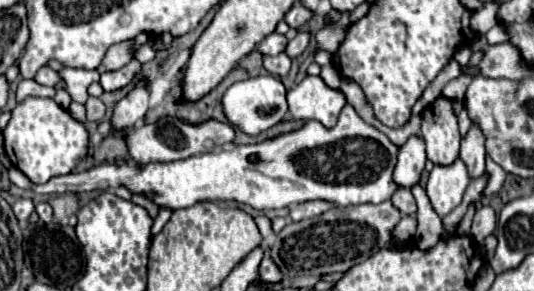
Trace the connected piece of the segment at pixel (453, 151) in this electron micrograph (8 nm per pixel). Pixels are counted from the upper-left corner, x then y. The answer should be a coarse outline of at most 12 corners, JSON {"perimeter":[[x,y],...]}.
{"perimeter":[[438,96],[422,112],[422,138],[434,164],[460,152],[454,102]]}

